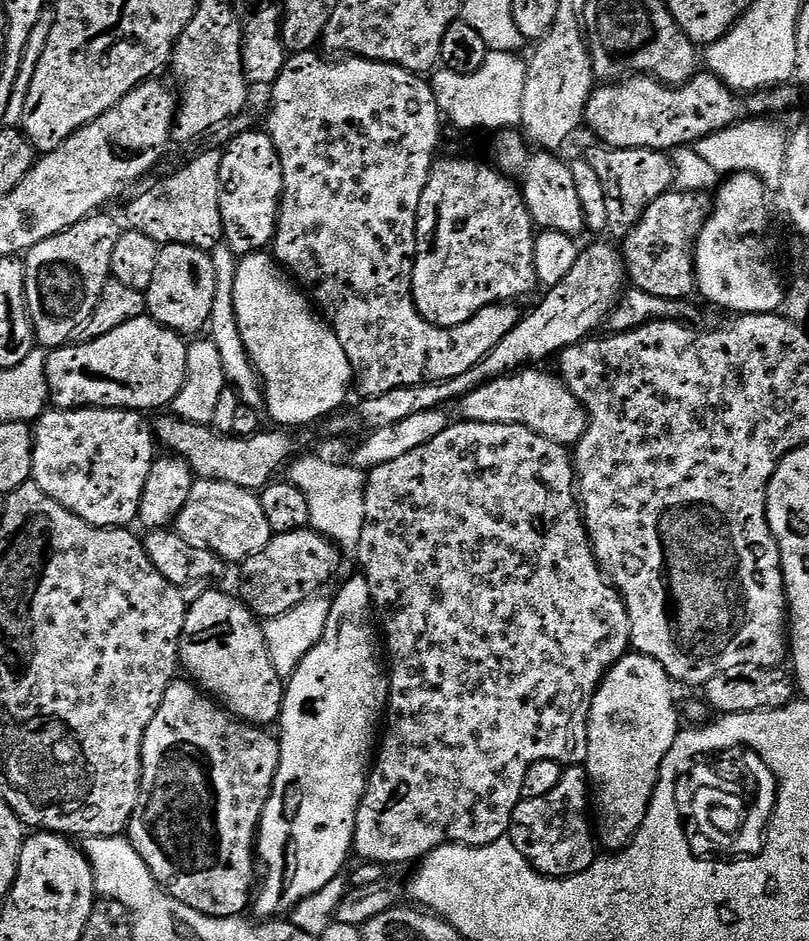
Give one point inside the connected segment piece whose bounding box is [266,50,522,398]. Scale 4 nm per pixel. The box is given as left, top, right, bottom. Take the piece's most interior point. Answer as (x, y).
(356, 139)

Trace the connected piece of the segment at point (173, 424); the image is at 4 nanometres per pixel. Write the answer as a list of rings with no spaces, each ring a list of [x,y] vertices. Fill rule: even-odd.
[[[175,414],[164,415],[168,416],[162,417],[154,424],[154,439],[157,445],[165,453],[187,460],[192,467],[193,477],[202,480],[230,482],[230,486],[259,493],[279,477],[276,475],[280,471],[280,475],[285,471],[293,455],[292,444],[283,436],[283,431],[280,433],[261,430],[255,436],[237,436],[217,432],[215,428],[206,424],[186,422]]]

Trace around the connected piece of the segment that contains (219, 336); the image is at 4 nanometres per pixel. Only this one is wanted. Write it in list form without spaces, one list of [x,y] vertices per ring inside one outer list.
[[[224,242],[211,249],[210,255],[214,262],[214,278],[216,279],[216,297],[210,321],[210,339],[214,342],[214,346],[218,346],[218,354],[222,354],[225,381],[236,389],[243,403],[248,404],[251,408],[263,409],[266,403],[260,373],[252,365],[252,359],[242,342],[242,334],[238,330],[236,321],[234,278],[236,277],[237,257]]]

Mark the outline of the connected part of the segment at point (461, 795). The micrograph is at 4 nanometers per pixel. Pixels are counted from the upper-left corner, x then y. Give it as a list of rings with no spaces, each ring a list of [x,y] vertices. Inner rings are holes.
[[[463,422],[449,423],[438,438],[430,438],[418,450],[410,450],[410,454],[402,454],[402,458],[394,458],[394,462],[386,462],[382,466],[371,469],[367,473],[364,486],[364,501],[366,502],[366,514],[362,526],[362,538],[360,545],[356,547],[355,559],[360,559],[359,571],[368,579],[372,603],[375,615],[382,625],[382,636],[386,641],[386,660],[390,665],[390,683],[388,686],[388,707],[386,709],[386,727],[382,732],[382,743],[378,748],[378,755],[374,760],[374,767],[368,778],[368,789],[364,791],[364,797],[360,803],[360,809],[356,815],[356,833],[352,839],[355,855],[360,855],[361,861],[370,864],[408,864],[419,862],[435,848],[443,844],[465,844],[471,848],[481,848],[487,844],[493,844],[505,839],[508,835],[508,827],[512,821],[514,810],[520,804],[524,795],[524,783],[526,782],[526,770],[534,766],[534,762],[543,760],[556,760],[561,766],[580,766],[588,759],[588,715],[592,709],[592,699],[604,681],[604,675],[611,670],[622,657],[629,655],[632,642],[632,623],[628,617],[628,611],[624,605],[624,599],[610,583],[607,576],[600,569],[600,563],[592,553],[592,543],[588,540],[588,529],[584,526],[581,505],[578,503],[578,481],[574,467],[574,456],[565,445],[554,442],[526,426],[517,424],[487,424],[486,422]]]

